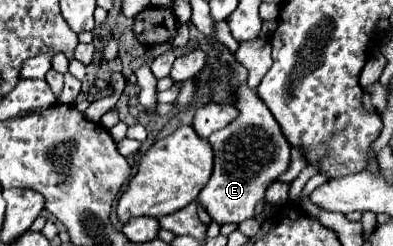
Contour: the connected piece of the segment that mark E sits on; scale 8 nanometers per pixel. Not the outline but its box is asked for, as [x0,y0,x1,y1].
[197,63,291,223]

